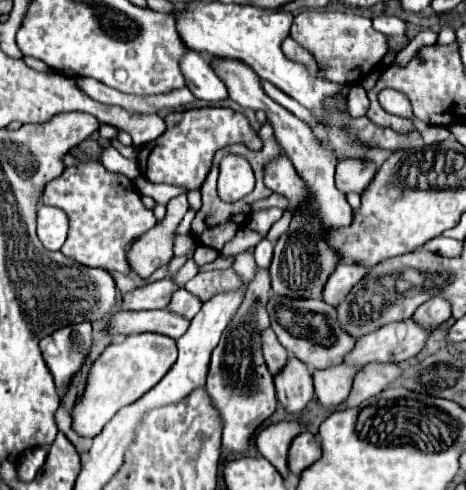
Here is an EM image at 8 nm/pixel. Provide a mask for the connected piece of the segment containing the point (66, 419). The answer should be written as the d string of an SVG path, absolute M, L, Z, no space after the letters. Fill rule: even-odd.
M62 400L55 414L55 420L59 431L63 432L65 436L75 445L80 439L80 436L73 430L71 416L63 406Z

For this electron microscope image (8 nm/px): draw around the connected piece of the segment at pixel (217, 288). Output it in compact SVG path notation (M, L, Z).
M229 268L229 270L211 270L211 272L199 272L191 282L185 284L185 290L193 292L199 296L203 302L221 294L221 292L231 292L239 290L243 286L241 276Z

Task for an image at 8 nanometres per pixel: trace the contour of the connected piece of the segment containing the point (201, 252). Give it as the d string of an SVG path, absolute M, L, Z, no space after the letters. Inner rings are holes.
M200 245L196 248L193 259L198 266L203 266L205 264L213 262L217 256L217 250L208 246Z

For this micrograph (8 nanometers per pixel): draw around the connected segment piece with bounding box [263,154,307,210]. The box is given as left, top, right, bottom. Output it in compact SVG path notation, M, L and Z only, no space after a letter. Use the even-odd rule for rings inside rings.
M275 156L265 166L265 186L271 188L277 194L283 194L289 198L289 210L295 210L295 204L307 196L307 188L303 188L303 180L299 180L293 164L287 160L287 156Z

